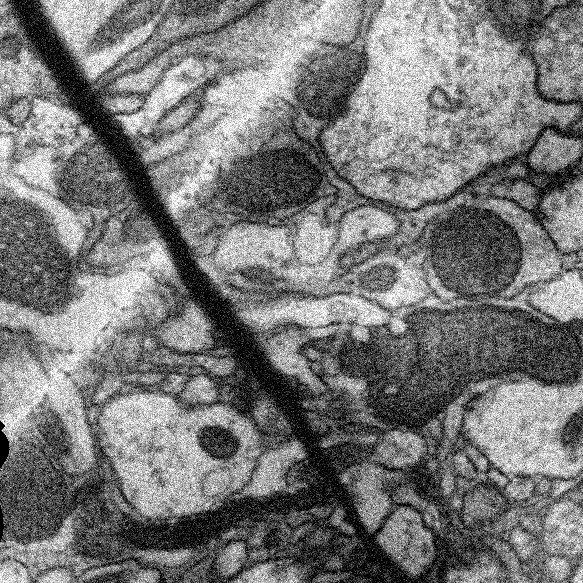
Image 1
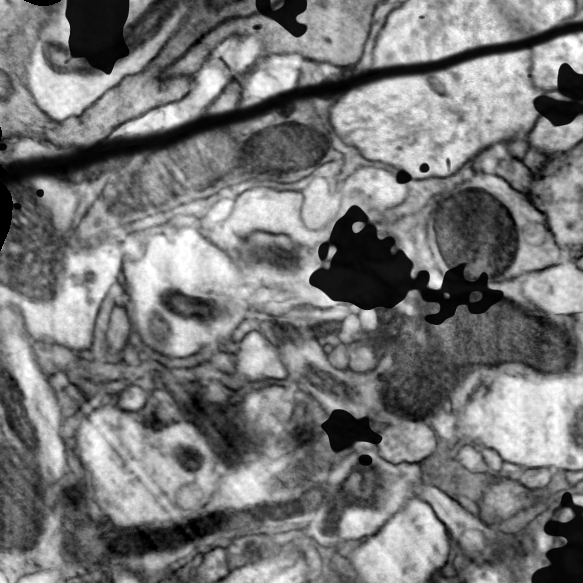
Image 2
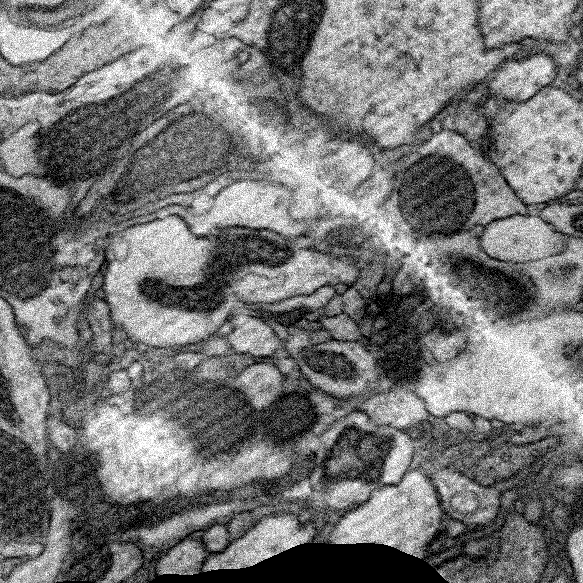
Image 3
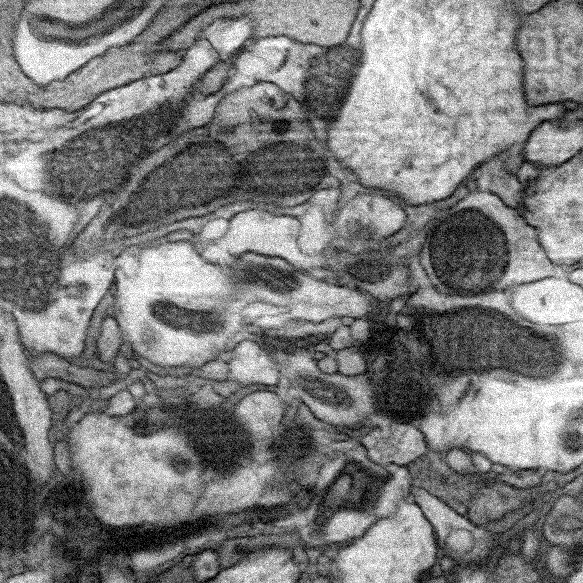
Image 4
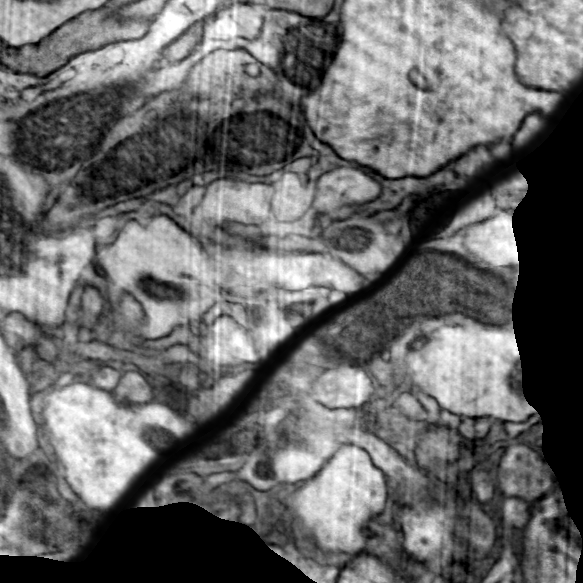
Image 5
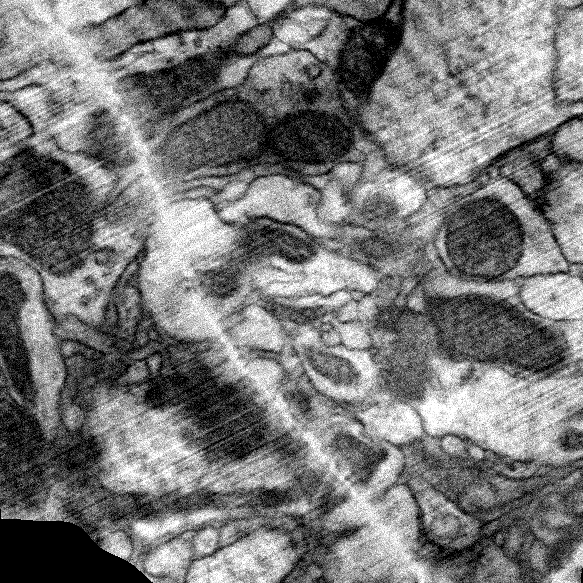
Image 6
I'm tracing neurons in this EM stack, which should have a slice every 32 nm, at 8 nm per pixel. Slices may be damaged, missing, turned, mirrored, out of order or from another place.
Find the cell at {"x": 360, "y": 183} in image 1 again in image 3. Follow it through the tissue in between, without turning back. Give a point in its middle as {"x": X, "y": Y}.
{"x": 399, "y": 35}

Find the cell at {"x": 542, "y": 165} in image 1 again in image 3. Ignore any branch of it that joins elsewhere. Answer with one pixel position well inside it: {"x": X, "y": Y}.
{"x": 519, "y": 81}

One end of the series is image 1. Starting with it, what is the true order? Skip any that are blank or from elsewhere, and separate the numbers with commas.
1, 5, 2, 4, 6, 3

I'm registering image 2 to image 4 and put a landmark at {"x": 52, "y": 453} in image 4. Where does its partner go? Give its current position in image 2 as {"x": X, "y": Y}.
{"x": 63, "y": 450}

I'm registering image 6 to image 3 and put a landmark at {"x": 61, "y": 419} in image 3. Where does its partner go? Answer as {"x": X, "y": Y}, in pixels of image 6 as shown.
{"x": 74, "y": 398}

